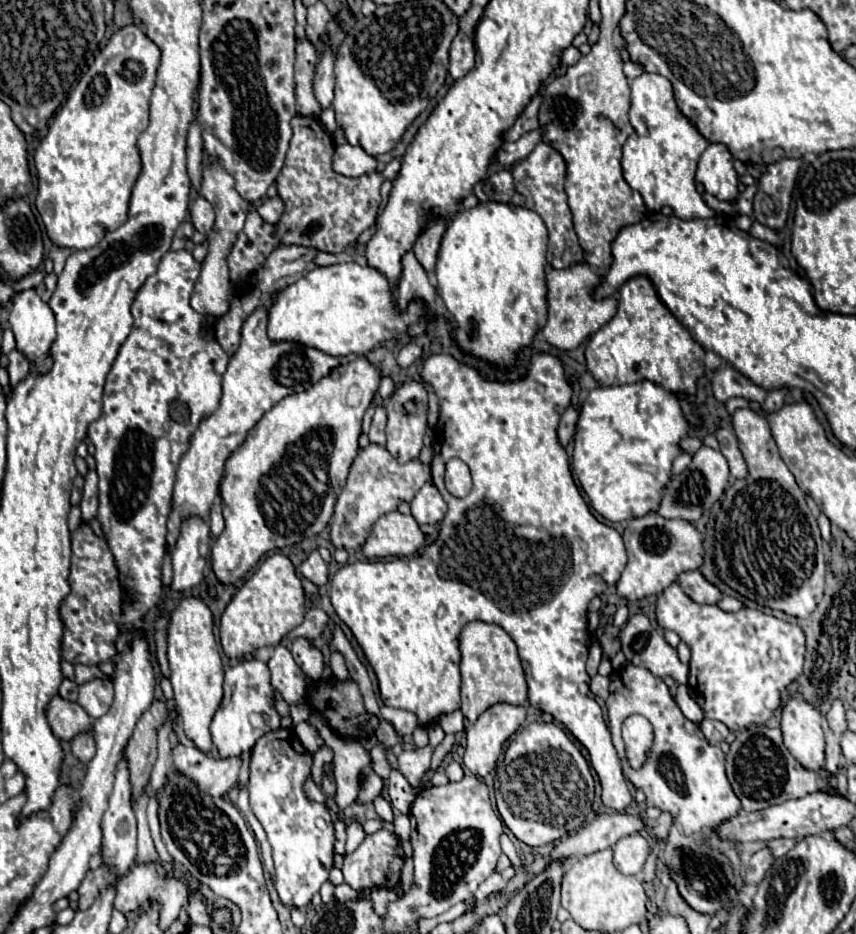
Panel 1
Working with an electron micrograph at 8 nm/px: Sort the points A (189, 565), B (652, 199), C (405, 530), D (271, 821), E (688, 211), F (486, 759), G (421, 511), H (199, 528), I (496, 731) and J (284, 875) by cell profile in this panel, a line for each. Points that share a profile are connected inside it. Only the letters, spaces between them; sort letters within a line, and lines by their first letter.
A H
B E
C
D J
F I
G

